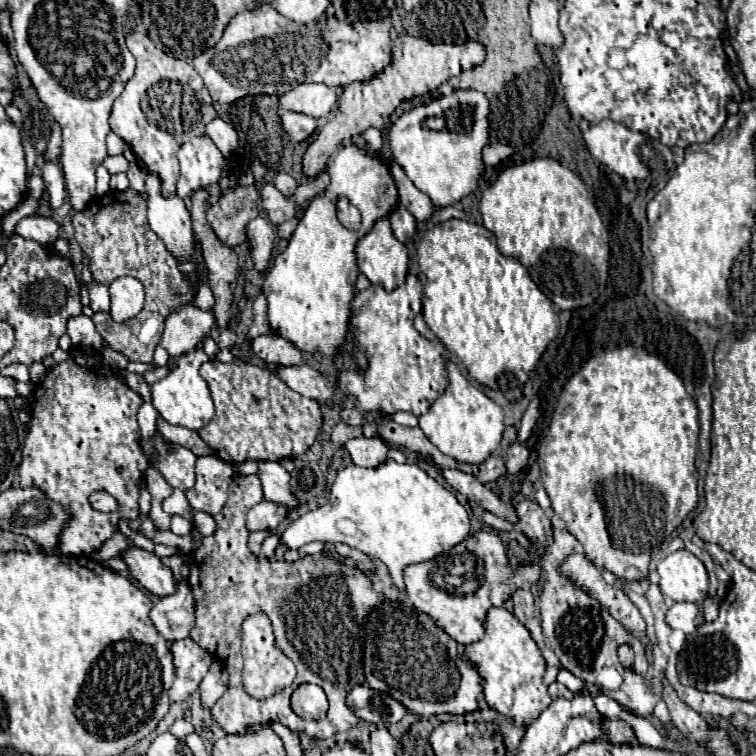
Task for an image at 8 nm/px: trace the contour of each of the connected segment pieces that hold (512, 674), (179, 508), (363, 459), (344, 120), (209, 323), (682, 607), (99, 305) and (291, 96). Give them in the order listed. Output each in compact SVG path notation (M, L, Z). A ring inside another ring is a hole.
M493 606L487 610L483 638L473 644L461 646L459 654L463 660L477 668L481 676L483 696L489 708L513 718L515 724L533 722L537 718L537 712L541 712L541 708L549 704L551 698L547 694L547 686L543 684L545 660L537 644L533 642L529 630L503 606Z
M173 488L173 494L169 498L163 500L163 510L169 512L169 514L179 514L187 520L191 520L191 514L189 514L189 502L185 498L185 492L181 488Z
M353 438L345 444L357 466L375 468L387 460L389 446L381 438Z
M399 34L395 38L393 46L393 60L391 64L375 74L367 82L353 82L343 88L343 94L339 98L337 112L329 118L329 122L323 126L323 130L317 134L315 142L309 144L305 156L303 156L303 172L305 176L317 176L325 170L325 164L329 156L341 146L343 140L349 140L355 134L361 134L363 130L375 126L385 128L389 116L399 106L399 102L409 100L413 96L421 96L425 92L435 90L441 82L483 63L486 57L485 47L476 41L467 40L461 44L434 44L423 36L413 34Z
M197 306L179 308L165 322L161 346L169 352L169 356L183 356L185 352L197 348L197 344L211 332L213 324L213 310L201 310Z
M677 602L667 612L667 624L675 630L683 630L685 634L691 634L703 624L703 614L693 602Z
M93 282L91 284L91 290L89 290L89 298L91 298L93 312L109 310L109 290L107 290L107 286Z
M297 84L283 96L279 96L281 110L301 112L313 118L327 118L337 104L337 94L325 84Z

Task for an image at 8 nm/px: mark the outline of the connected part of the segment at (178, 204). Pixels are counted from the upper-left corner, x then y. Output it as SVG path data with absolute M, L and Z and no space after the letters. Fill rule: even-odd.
M147 174L145 180L147 190L147 218L149 226L165 244L169 244L169 252L177 252L181 256L181 268L193 276L193 264L189 264L189 244L193 244L193 228L191 214L183 202L183 198L163 196L161 178L157 174Z

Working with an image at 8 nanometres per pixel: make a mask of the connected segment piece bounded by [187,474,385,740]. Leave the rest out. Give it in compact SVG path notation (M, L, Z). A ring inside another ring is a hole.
M235 474L229 486L229 500L223 510L213 516L217 530L211 536L201 538L201 544L189 554L189 586L195 596L197 618L189 636L217 656L229 674L227 692L211 708L213 720L223 732L241 734L253 724L281 722L293 732L327 740L337 732L359 724L359 718L345 702L345 696L351 692L355 682L359 682L351 678L351 662L355 660L357 648L361 662L365 620L371 610L385 602L385 594L375 592L369 576L365 576L359 568L345 566L327 550L315 556L303 556L297 562L255 556L247 546L249 530L245 526L245 516L249 508L261 500L263 490L259 478ZM195 568L199 572L197 582ZM257 612L265 612L271 618L277 644L297 666L295 682L269 700L253 700L241 686L241 624L247 616ZM305 682L319 684L329 698L329 712L323 720L305 722L289 706L291 692Z

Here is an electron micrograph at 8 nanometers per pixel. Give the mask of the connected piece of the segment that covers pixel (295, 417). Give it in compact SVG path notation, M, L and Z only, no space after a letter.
M209 360L201 364L199 372L209 384L217 410L213 420L199 430L199 436L225 462L297 458L315 442L323 426L321 404L293 392L269 370L243 360L231 364Z

